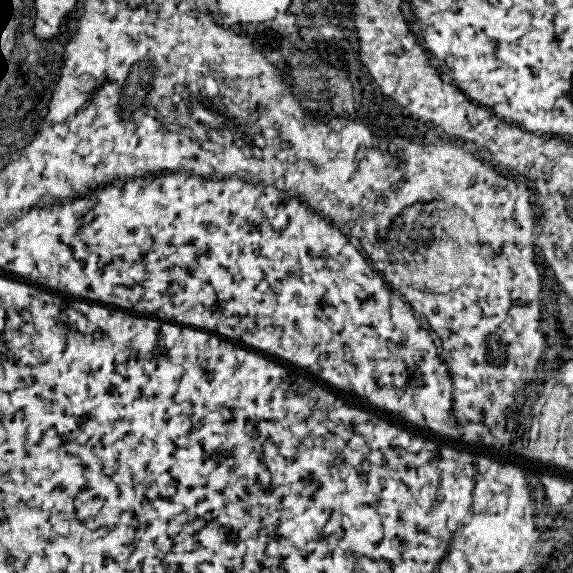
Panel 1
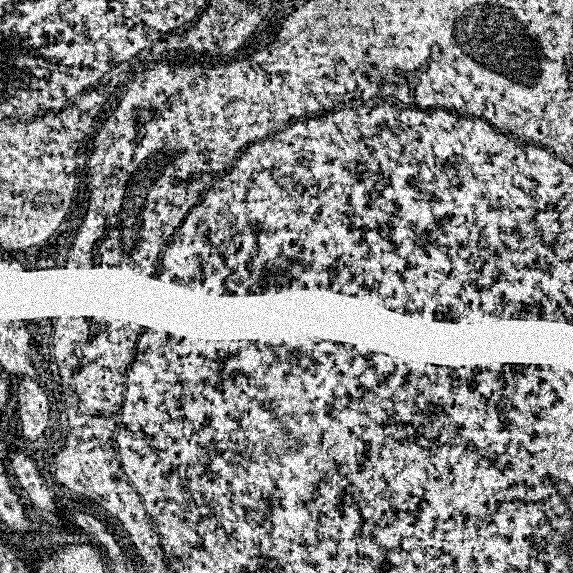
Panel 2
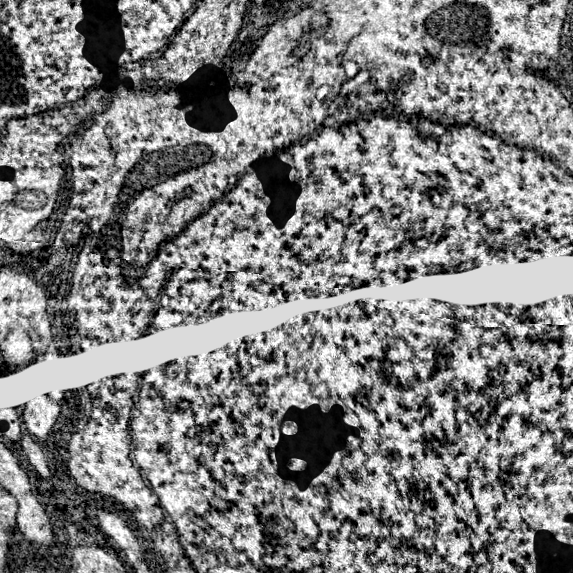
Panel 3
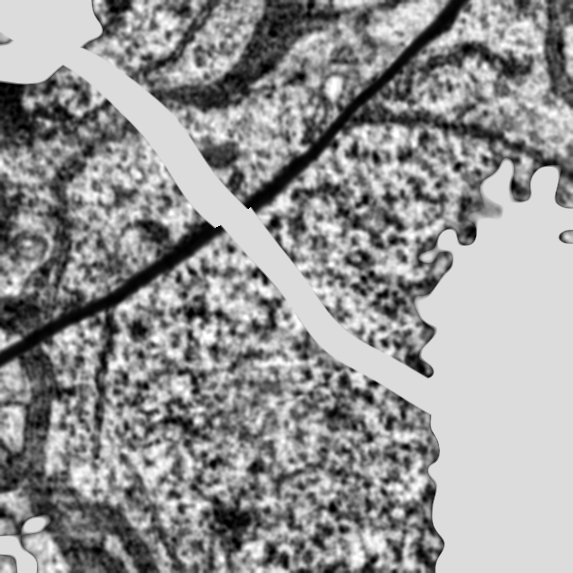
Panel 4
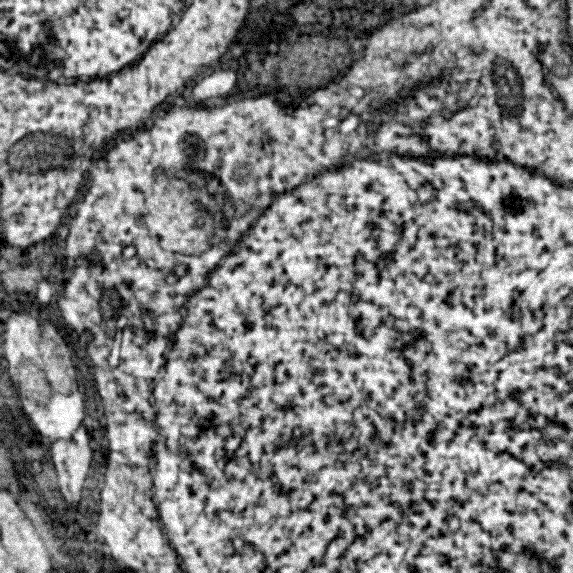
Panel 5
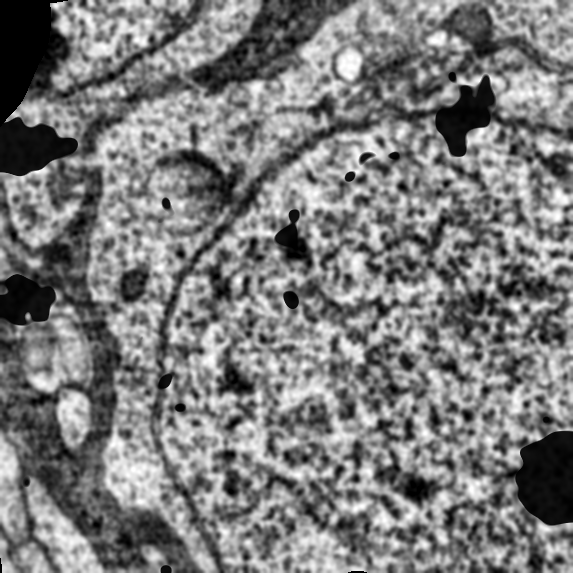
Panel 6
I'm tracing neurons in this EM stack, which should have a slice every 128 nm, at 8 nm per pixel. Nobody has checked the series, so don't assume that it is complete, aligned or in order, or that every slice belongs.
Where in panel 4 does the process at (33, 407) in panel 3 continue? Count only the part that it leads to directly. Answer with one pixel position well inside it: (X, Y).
(11, 421)

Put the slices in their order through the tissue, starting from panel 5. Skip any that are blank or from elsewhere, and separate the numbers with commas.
5, 1, 6, 4, 3, 2

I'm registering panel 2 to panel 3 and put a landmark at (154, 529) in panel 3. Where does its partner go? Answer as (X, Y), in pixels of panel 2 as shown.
(141, 540)

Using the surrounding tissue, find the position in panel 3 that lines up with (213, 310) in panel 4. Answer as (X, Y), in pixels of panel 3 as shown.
(255, 296)

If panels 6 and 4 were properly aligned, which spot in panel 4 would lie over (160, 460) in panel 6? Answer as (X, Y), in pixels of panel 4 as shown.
(126, 479)

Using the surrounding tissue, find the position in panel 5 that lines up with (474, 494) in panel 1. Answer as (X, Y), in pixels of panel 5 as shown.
(150, 478)

